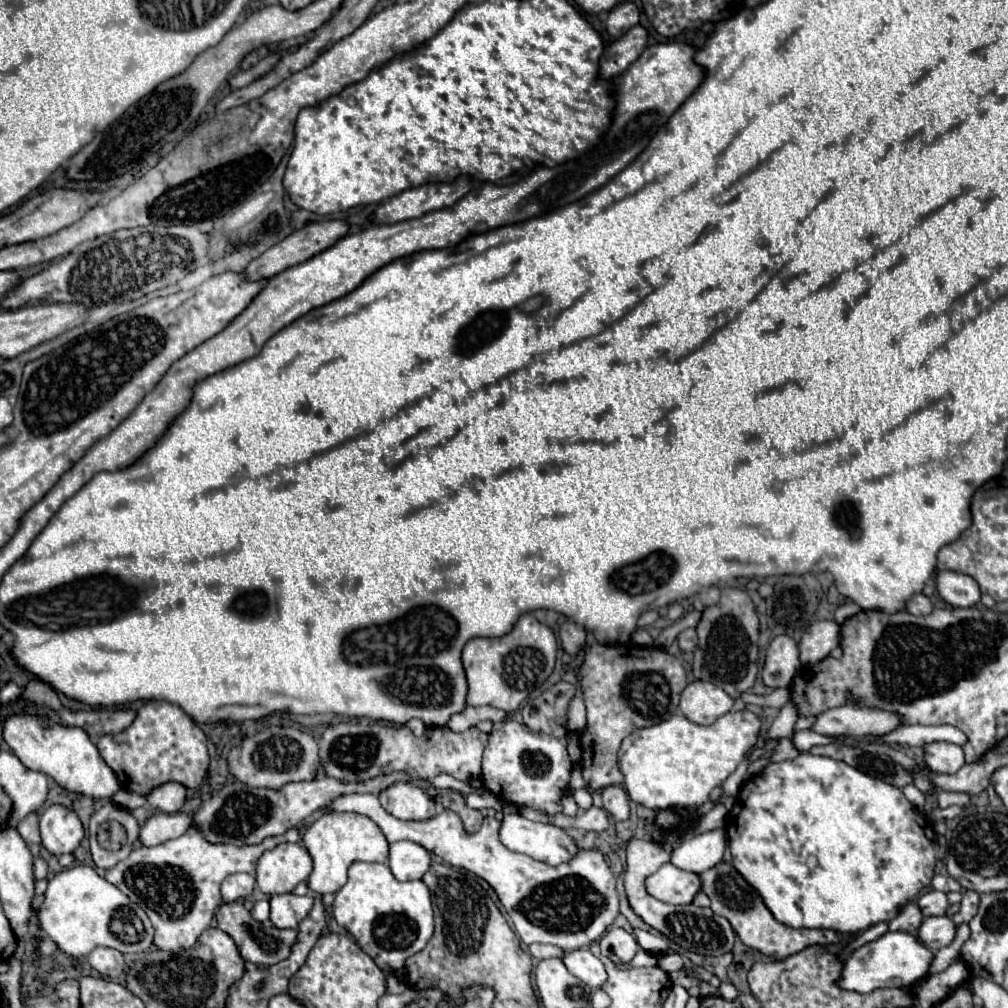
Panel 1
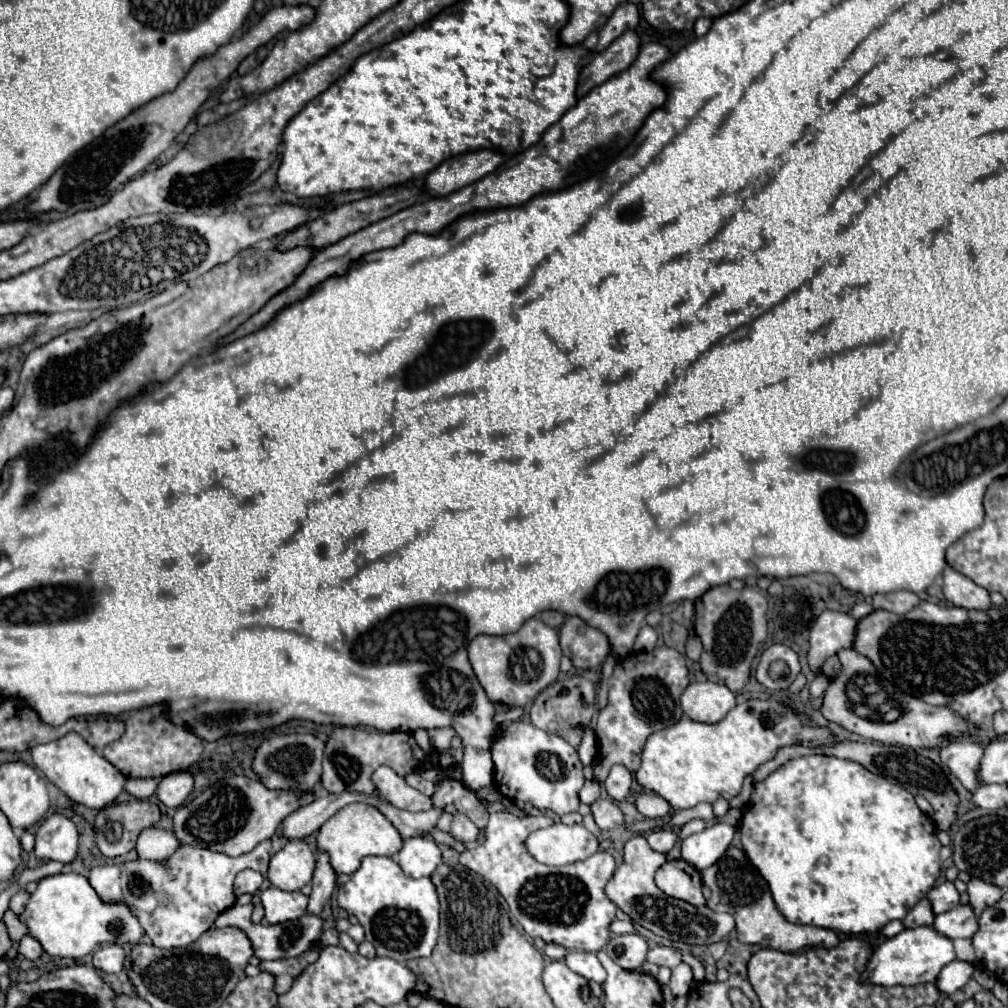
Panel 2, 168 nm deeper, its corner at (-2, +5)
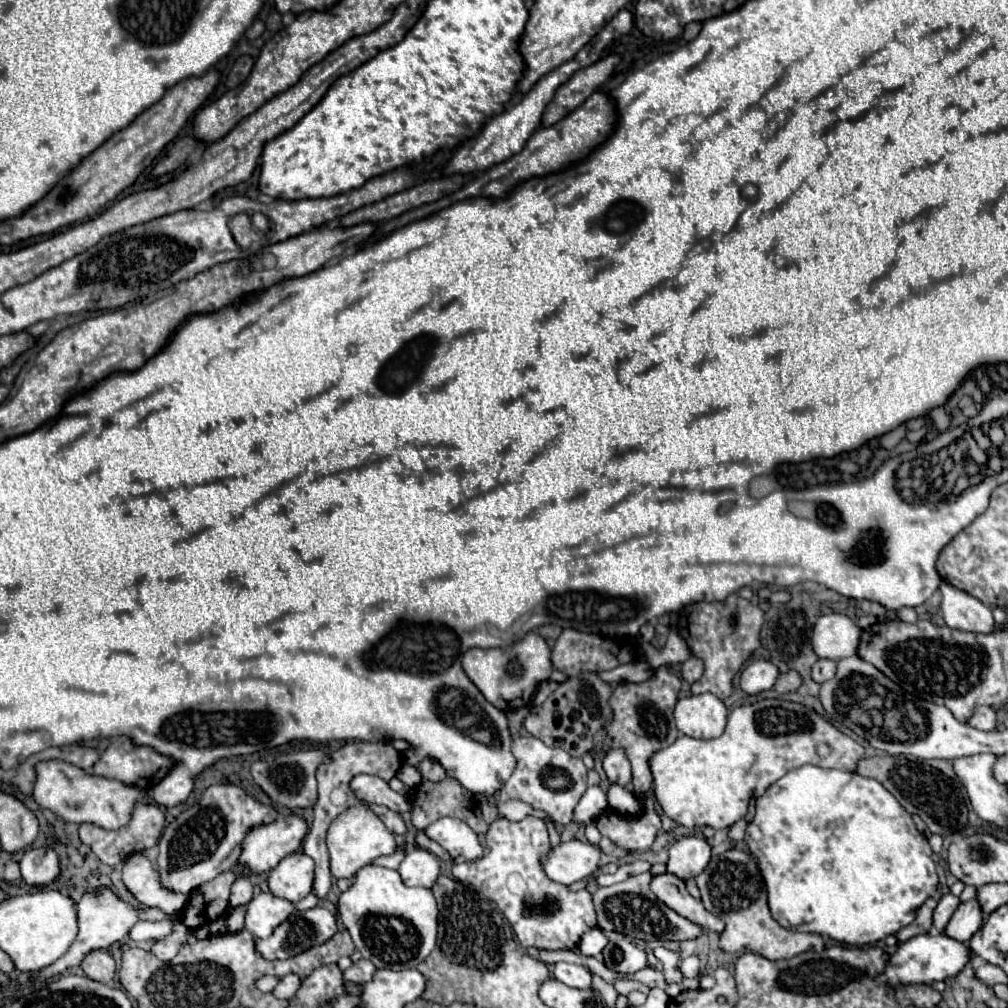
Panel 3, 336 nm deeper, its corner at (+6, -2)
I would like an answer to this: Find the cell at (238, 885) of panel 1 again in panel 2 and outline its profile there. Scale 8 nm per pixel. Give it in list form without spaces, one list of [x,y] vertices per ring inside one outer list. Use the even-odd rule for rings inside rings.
[[[243,870],[235,878],[235,894],[255,894],[263,882],[263,876],[255,870]]]

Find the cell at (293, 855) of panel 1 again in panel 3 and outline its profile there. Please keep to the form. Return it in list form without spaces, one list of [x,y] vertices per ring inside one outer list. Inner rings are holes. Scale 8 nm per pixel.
[[[305,853],[287,855],[275,869],[269,871],[269,889],[275,897],[299,903],[313,891],[315,863]]]

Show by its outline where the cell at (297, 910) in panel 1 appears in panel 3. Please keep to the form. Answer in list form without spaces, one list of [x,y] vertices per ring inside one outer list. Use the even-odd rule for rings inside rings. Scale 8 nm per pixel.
[[[259,893],[247,903],[245,911],[245,929],[257,939],[265,939],[281,925],[293,911],[293,903],[273,893]]]

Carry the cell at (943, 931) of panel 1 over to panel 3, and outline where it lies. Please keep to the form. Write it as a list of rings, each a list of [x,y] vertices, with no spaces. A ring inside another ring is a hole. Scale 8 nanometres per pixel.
[[[971,899],[967,903],[961,903],[955,911],[955,915],[951,917],[945,933],[957,941],[967,943],[973,933],[983,925],[983,911],[977,903],[977,899]]]

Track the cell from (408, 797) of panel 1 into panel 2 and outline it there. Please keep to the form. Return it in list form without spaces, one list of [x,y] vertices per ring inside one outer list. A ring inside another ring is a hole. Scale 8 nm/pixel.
[[[381,766],[375,770],[373,782],[379,790],[379,796],[397,808],[403,808],[409,812],[419,812],[419,810],[429,810],[433,806],[433,800],[429,796],[411,788],[405,782],[405,778],[401,778],[395,770],[391,770],[387,766]]]

